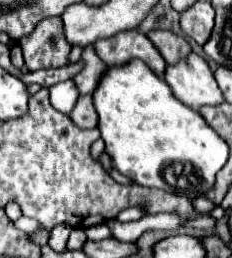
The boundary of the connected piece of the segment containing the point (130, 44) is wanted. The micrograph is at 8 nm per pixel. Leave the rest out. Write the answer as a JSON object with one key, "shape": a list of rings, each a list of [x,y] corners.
{"shape":[[[125,30],[125,32],[115,34],[113,38],[99,40],[99,42],[95,42],[95,50],[107,66],[125,66],[127,62],[139,58],[159,78],[163,78],[163,72],[167,68],[159,50],[155,50],[151,40],[137,30]]]}

